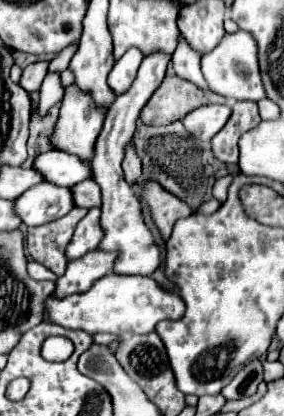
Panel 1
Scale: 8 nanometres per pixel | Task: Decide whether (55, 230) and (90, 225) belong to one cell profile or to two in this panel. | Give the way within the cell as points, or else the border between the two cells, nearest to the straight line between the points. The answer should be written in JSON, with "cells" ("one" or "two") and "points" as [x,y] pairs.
{"cells":"two","points":[[69,262],[66,259],[66,247],[70,244],[70,241],[74,236],[74,231],[76,230],[77,224],[88,214],[89,210]]}

